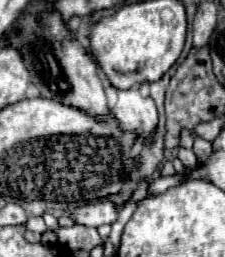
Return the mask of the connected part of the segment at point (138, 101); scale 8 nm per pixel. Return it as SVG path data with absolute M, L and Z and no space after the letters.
M139 86L129 90L117 90L117 104L111 108L123 130L137 132L145 142L151 142L151 134L157 126L157 108L151 96L143 96Z

